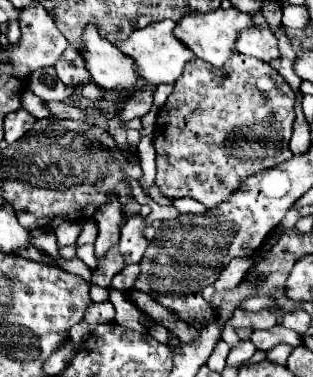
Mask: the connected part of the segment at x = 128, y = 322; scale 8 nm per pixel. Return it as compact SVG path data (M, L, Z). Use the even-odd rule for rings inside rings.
M109 286L109 300L111 304L115 306L117 310L117 316L115 316L115 322L119 322L121 326L127 326L127 328L133 328L133 330L139 330L139 332L147 332L147 328L143 324L139 324L139 308L129 302L125 298L125 292L123 290L117 290L117 288L111 288Z

